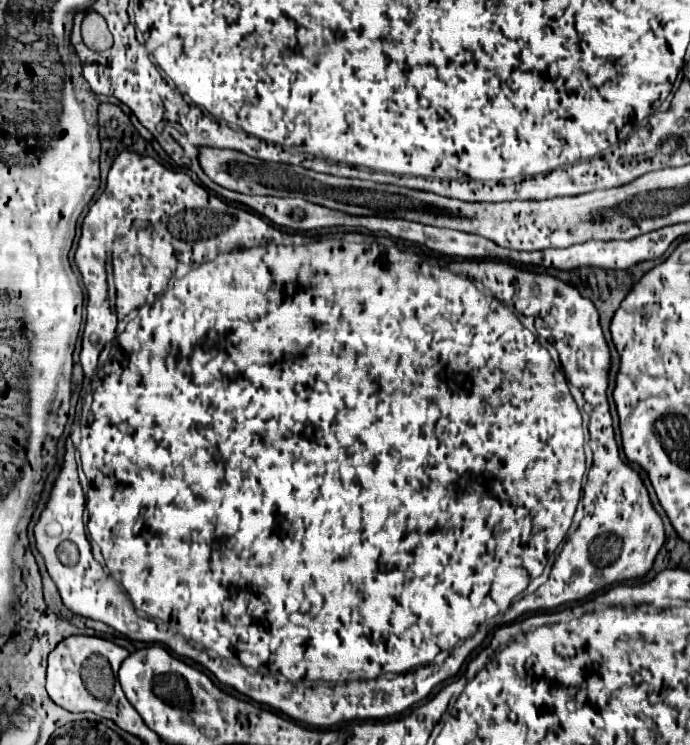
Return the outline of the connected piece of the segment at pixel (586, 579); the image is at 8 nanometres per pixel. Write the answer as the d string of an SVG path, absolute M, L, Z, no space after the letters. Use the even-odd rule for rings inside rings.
M124 151L124 153L120 153L120 155L118 155L118 157L116 157L116 159L114 159L114 163L112 163L112 169L110 169L110 173L108 173L108 183L106 183L106 191L104 191L104 193L102 193L102 195L100 195L100 197L98 197L98 201L96 201L96 203L94 203L94 205L92 205L92 207L90 207L90 211L88 211L88 215L86 215L86 219L84 219L84 225L82 225L82 237L80 237L80 241L78 241L78 249L76 249L76 263L78 263L78 269L80 269L80 273L82 273L82 277L84 277L84 287L85 287L85 290L86 290L86 292L87 292L87 295L88 295L88 298L87 298L87 300L88 300L88 301L87 301L87 306L86 306L86 311L88 311L88 312L87 312L87 318L86 318L86 323L85 323L85 327L84 327L84 334L83 334L83 339L82 339L82 348L81 348L81 351L80 351L80 364L81 364L81 366L82 366L82 369L83 369L83 372L84 372L84 381L85 381L85 382L90 382L90 380L91 380L91 378L92 378L92 376L93 376L93 375L94 375L94 374L95 374L95 372L96 372L96 369L97 369L97 368L98 368L98 373L96 373L96 377L94 377L94 379L92 379L92 391L90 391L90 393L88 393L88 395L86 395L86 399L84 399L84 407L82 407L82 439L80 439L80 445L78 445L78 449L80 449L80 459L82 459L82 469L84 469L84 473L86 473L86 477L88 477L88 483L90 483L90 489L88 489L88 493L86 493L86 495L85 495L85 493L84 493L84 492L83 492L83 489L82 489L82 487L80 487L80 482L79 482L79 478L78 478L78 465L77 465L77 462L76 462L76 459L75 459L75 447L74 447L74 445L73 445L73 443L72 443L72 441L71 441L71 440L70 440L70 438L67 438L67 439L66 439L66 443L65 443L65 447L66 447L66 452L65 452L65 455L64 455L64 461L63 461L63 463L62 463L62 465L61 465L61 468L60 468L60 470L59 470L59 474L58 474L58 477L57 477L57 479L56 479L56 481L55 481L55 482L54 482L54 485L53 485L53 487L52 487L52 491L50 491L50 499L48 499L48 503L46 503L46 507L44 507L44 511L42 511L42 515L40 515L40 519L38 519L38 523L36 523L36 527L34 527L34 537L36 537L36 547L38 547L38 551L40 551L40 555L42 555L42 557L44 557L44 561L46 561L46 569L48 569L48 573L50 573L50 577L52 577L52 581L54 581L54 583L56 583L56 587L58 587L58 591L60 591L60 597L62 597L62 601L64 601L64 605L66 605L66 607L68 607L68 609L70 609L70 611L72 611L72 613L76 613L76 615L82 615L82 617L90 617L90 619L96 619L96 621L102 621L102 623L106 623L106 625L110 625L110 627L114 627L114 629L116 629L116 631L120 631L120 633L122 633L122 635L126 635L126 637L130 637L130 639L134 639L134 641L146 641L146 643L164 643L164 645L166 645L166 647L170 647L170 649L172 649L172 651L174 651L174 653L176 653L176 655L180 655L180 657L188 657L188 659L192 659L192 661L196 661L196 663L197 663L197 664L199 664L199 665L200 665L200 666L202 666L202 667L204 667L204 668L205 668L205 669L208 669L208 671L210 671L210 673L214 673L214 677L216 677L216 679L218 679L218 681L220 681L220 683L224 683L224 685L230 685L230 687L234 687L234 689L236 689L236 691L240 691L240 693L244 693L244 695L248 695L248 697L250 697L250 699L254 699L254 701L258 701L258 703L264 703L264 705L268 705L268 707L272 707L272 709L276 709L276 711L282 711L282 713L286 713L286 715L288 715L288 717L290 717L290 719L294 719L294 721L298 721L298 723L304 723L304 725L310 725L310 727L332 727L332 725L338 725L338 723L344 723L344 721L362 721L362 719L386 719L386 717L392 717L392 715L398 715L398 713L400 713L400 711L404 711L404 709L408 709L408 707L410 707L410 705L414 705L414 703L418 703L418 701L422 701L422 699L426 699L426 697L428 697L428 695L430 695L430 691L432 691L432 689L434 689L434 687L436 687L436 685L440 685L440 683L444 683L444 681L446 681L446 679L452 679L452 677L454 677L454 675L456 675L456 673L458 673L458 671L460 671L460 667L462 667L462 663L464 663L464 661L466 661L466 659L468 659L468 657L470 657L470 653L472 653L472 651L474 651L474 649L476 649L476 647L480 647L480 645L482 645L482 641L484 641L484 639L486 639L486 637L488 637L488 633L490 633L490 631L492 631L492 629L494 629L494 627L500 627L500 625L506 625L506 623L512 623L512 621L516 621L516 619L518 619L518 617L522 617L522 615L524 615L524 613L532 613L532 611L544 611L544 609L556 609L556 607L558 607L558 605L564 605L564 603L574 603L574 601L580 601L580 599L586 599L586 597L588 597L588 595L592 595L592 593L596 593L596 591L598 591L598 589L602 589L602 587L604 587L604 585L610 585L610 583L624 583L624 581L634 581L634 579L642 579L642 577L644 577L644 575L646 575L646 573L648 573L648 571L650 571L650 569L652 569L652 565L654 565L654 559L656 559L656 555L658 555L658 551L660 551L660 547L662 547L662 543L664 543L664 527L662 527L662 519L660 519L660 515L658 515L658 513L656 513L656 511L654 511L654 507L652 507L652 503L650 503L650 497L648 497L648 491L646 491L646 487L644 487L644 483L642 483L642 479L640 479L640 475L638 475L638 473L636 473L636 471L634 471L634 469L632 469L632 467L630 467L630 465L626 465L626 463L624 463L624 461L622 461L622 459L620 459L620 455L618 455L618 445L616 445L616 439L614 439L614 429L612 429L612 417L610 417L610 411L608 411L608 399L606 399L606 389L608 389L608 369L610 369L610 351L608 351L608 345L606 345L606 339L604 339L604 333L602 333L602 329L600 329L600 323L598 323L598 311L596 311L596 307L594 307L594 303L592 303L592 301L590 301L590 299L586 299L586 297L582 297L582 295L580 295L580 291L578 291L578 289L576 289L576 287L572 287L572 285L568 285L568 283L564 283L564 281L560 281L560 279L556 279L556 277L550 277L550 275L538 275L538 273L530 273L530 271L522 271L522 269L516 269L516 267L512 267L512 265L506 265L506 263L494 263L494 261L482 261L482 263L480 263L480 261L452 261L452 263L446 263L446 261L440 261L440 259L428 259L428 257L422 257L422 255L416 255L416 253L412 253L412 251L402 251L402 249L398 249L398 247L394 247L394 245L392 245L392 243L380 243L380 241L392 241L392 239L390 239L390 237L372 237L372 236L370 236L370 235L368 235L368 236L364 236L364 235L361 235L361 233L359 233L359 232L349 232L349 233L348 233L348 232L342 232L342 231L340 231L340 232L336 232L336 237L322 237L322 239L306 239L306 237L302 237L302 235L288 235L288 233L284 233L284 241L272 241L272 233L276 233L276 227L274 227L274 225L272 225L272 223L268 223L268 221L266 221L266 219L262 219L262 217L260 217L260 215L256 215L256 213L248 213L248 211L244 211L244 209L238 209L238 207L234 207L234 205L228 205L228 203L224 203L224 201L220 201L220 199L218 199L218 197L214 197L214 195L210 195L210 193L208 193L208 191L206 191L206 189L204 189L204 187L202 187L202 185L198 185L198 183L194 183L194 181L192 181L192 179L190 179L190 177L188 177L188 175L186 175L186 173L180 173L180 171L170 171L170 169L166 169L166 167L164 167L164 165L160 165L160 163L158 163L158 161L156 161L156 159L152 159L152 157L142 157L142 155L136 155L136 153L130 153L130 151ZM124 249L134 249L134 267L132 267L132 263L130 263L130 259L128 259L128 255L126 255L126 251L124 251ZM108 257L120 257L120 259L122 259L122 261L120 261L120 263L124 263L124 265L128 265L128 267L122 267L122 265L116 265L116 267L114 267L114 275L116 275L116 289L118 289L118 303L116 303L116 313L112 313L112 309L110 309L110 305L108 305L108 289L106 289L106 271L104 271L104 265L106 265L106 259L108 259ZM368 283L376 283L376 285L374 285L374 287L372 287L372 289L368 289ZM504 303L510 303L510 305L514 305L514 309L516 309L516 311L518 311L518 313L522 313L522 315L532 315L532 317L534 317L534 321L536 321L536 331L538 331L538 337L540 337L540 339L546 339L546 341L550 341L550 343L552 343L552 345L554 345L554 349L556 349L556 351L558 351L558 355L562 355L562 367L564 367L564 371L566 371L566 377L568 377L568 379L570 379L570 383L572 383L572 385L576 385L576 387L578 387L578 389L580 389L580 391L582 391L582 397L584 397L584 401L586 401L586 405L584 405L584 411L586 411L586 413L588 413L588 417L590 417L590 419L588 419L588 432L586 432L586 434L587 434L587 436L586 436L586 437L587 437L587 438L586 438L586 439L587 439L587 442L589 442L589 443L590 443L590 447L592 447L592 451L594 451L594 455L592 455L592 469L590 469L590 473L588 473L588 474L587 474L587 476L588 476L588 483L586 483L586 485L585 485L585 486L584 486L584 513L586 513L586 515L584 515L584 519L582 519L582 521L580 521L580 525L578 525L578 529L576 529L576 531L574 531L574 533L572 533L572 535L570 535L570 537L568 537L568 541L566 541L566 545L564 545L564 549L562 549L562 553L560 553L560 555L558 555L558 561L554 561L554 565L552 565L552 571L550 571L550 577L548 577L548 581L546 581L546 583L544 583L544 585L540 585L540 587L538 587L538 589L536 589L536 591L534 591L534 593L532 593L532 595L524 595L524 597L522 597L522 599L516 599L516 595L520 595L520 593L522 593L522 591L526 591L526 587L528 587L528 585L530 585L530 581L532 581L532 579L536 579L536 577L538 577L538 575L540 575L540 573L542 573L542 571L544 571L544 567L546 567L546 563L548 563L548 557L550 557L550 555L554 555L554 551L556 551L556 549L558 549L558 545L560 545L560 543L562 543L562 539L564 539L564 537L566 537L566 531L568 531L568 529L570 529L570 525L572 525L572 517L574 517L574 513L576 513L576 507L578 507L578 501L580 501L580 493L582 493L582 477L584 477L584 461L586 461L586 457L584 457L584 447L583 447L583 443L584 443L584 432L583 432L583 426L582 426L582 424L583 424L583 419L582 419L582 414L581 414L581 412L580 412L580 409L578 409L578 405L576 405L576 401L574 401L574 397L572 397L572 395L570 395L570 389L568 389L568 381L566 381L566 377L564 377L564 373L562 373L562 371L560 371L560 369L558 369L558 367L556 367L556 365L554 365L554 361L552 361L552 357L550 357L550 353L548 353L548 351L546 351L546 349L544 349L544 347L542 347L542 345L540 345L540 341L538 341L538 337L536 337L536 335L532 335L532 331L528 331L528 329L526 329L526 327L524 327L524 325L522 325L522 323L520 323L520 321L518 321L518 317L516 317L516 313L514 313L514 311L510 311L510 309L508 309L508 305L504 305ZM134 309L136 309L136 317L134 317L134 319L130 319L130 321L128 321L128 323L126 323L126 327L124 327L124 331L122 331L122 333L118 333L118 335L116 335L116 325L118 325L118 317L124 317L124 315L128 315L128 313L130 313L130 311L134 311ZM110 339L114 339L114 343L112 343L112 345L110 345L110 351L108 351L108 357L106 357L106 359L104 359L104 361L102 361L102 363L100 363L100 365L98 365L98 360L99 360L99 355L100 355L100 353L101 353L101 351L102 351L102 349L103 349L103 347L104 347L104 345L106 345L106 343L108 343L108 341L110 341ZM64 541L72 541L72 542L74 542L74 543L76 543L76 545L78 545L78 551L79 551L79 561L78 561L78 563L76 563L76 565L74 565L74 567L66 567L66 565L62 565L62 563L60 563L60 559L58 559L58 557L56 557L56 548L57 548L57 547L58 547L58 546L59 546L59 545L60 545L60 544L61 544L61 543L62 543L62 542L64 542ZM99 545L100 545L100 549L102 549L102 556L103 556L103 555L104 555L104 557L103 557L103 559L106 559L106 564L105 564L105 560L104 560L104 562L103 562L103 563L100 563L100 562L98 562L98 561L96 561L96 559L94 559L94 555L92 555L92 546L99 546ZM156 625L160 625L160 629L164 629L164 637L160 637L160 633L156 633Z

